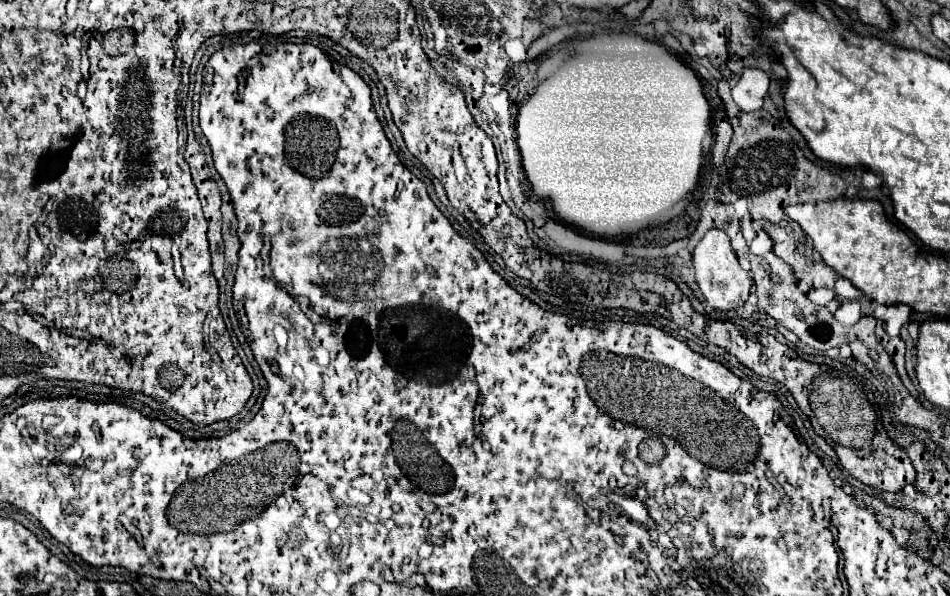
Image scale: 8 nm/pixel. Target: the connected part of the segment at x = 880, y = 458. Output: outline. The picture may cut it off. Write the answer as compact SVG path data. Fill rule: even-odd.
M879 433L875 441L871 441L871 449L863 449L863 457L875 457L875 465L879 465L879 473L875 473L875 481L883 485L883 489L875 489L879 493L899 493L905 485L915 483L915 469L907 457L907 453L887 437L887 433Z

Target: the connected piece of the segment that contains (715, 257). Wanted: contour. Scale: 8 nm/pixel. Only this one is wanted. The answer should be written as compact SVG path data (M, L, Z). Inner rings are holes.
M711 229L705 233L705 237L699 241L699 245L693 251L693 267L695 267L697 285L699 285L705 301L707 301L707 305L711 305L713 309L729 311L729 309L741 307L747 301L751 279L741 269L737 255L733 253L731 241L729 241L725 231Z

